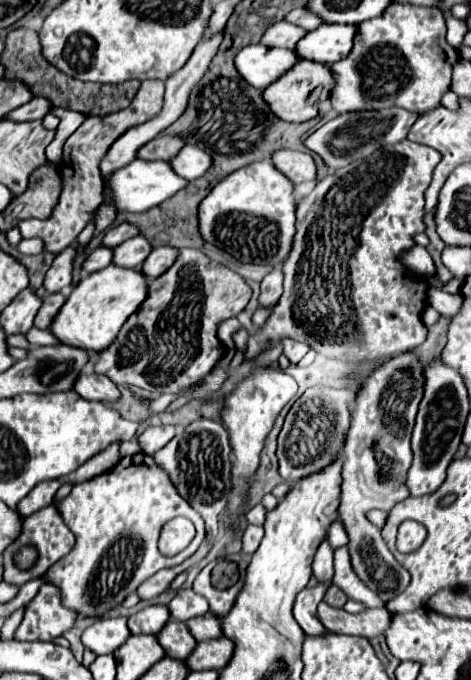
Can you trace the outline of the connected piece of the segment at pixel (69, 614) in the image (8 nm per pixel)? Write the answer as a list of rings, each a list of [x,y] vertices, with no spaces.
[[[44,584],[34,600],[26,606],[22,624],[16,630],[18,640],[54,640],[70,630],[78,614],[62,606],[60,590],[54,584]]]

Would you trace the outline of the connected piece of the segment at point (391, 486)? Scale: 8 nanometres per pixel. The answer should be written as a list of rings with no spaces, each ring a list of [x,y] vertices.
[[[402,352],[372,370],[356,392],[352,408],[352,426],[348,430],[350,438],[344,446],[346,460],[342,466],[344,482],[338,514],[350,536],[348,548],[356,576],[384,602],[390,602],[398,592],[408,586],[410,574],[390,554],[380,536],[380,528],[372,526],[364,518],[364,512],[372,508],[390,510],[394,504],[410,496],[404,482],[412,462],[410,434],[418,404],[424,394],[424,382],[424,364],[414,352]]]

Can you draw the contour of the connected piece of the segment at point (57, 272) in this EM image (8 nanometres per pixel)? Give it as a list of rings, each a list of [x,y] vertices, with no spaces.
[[[70,244],[66,250],[62,250],[52,268],[48,270],[46,274],[46,280],[44,280],[44,286],[48,292],[60,292],[62,288],[70,286],[72,284],[72,262],[76,258],[76,248],[74,244]]]

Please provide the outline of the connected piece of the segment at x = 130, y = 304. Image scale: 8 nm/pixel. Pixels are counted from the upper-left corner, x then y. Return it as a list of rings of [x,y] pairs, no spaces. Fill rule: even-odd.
[[[112,264],[104,270],[92,272],[68,296],[66,304],[54,318],[54,324],[50,330],[60,338],[62,344],[86,348],[94,352],[104,350],[106,346],[114,342],[126,318],[130,318],[130,314],[134,314],[134,310],[142,306],[148,294],[148,282],[150,278],[142,274],[142,270],[138,268],[122,268],[122,266]]]

